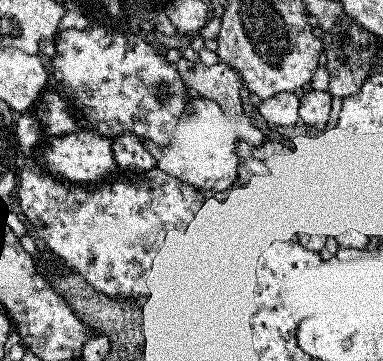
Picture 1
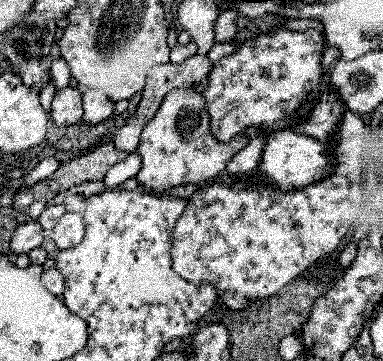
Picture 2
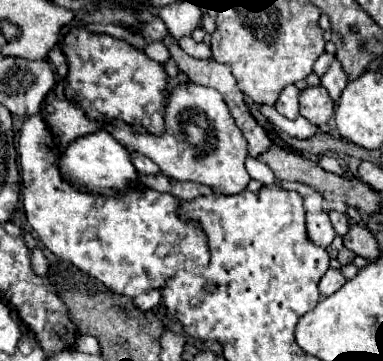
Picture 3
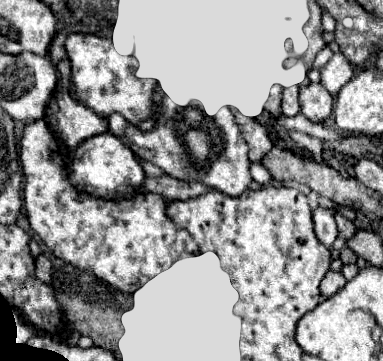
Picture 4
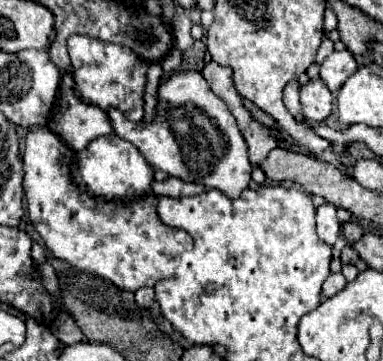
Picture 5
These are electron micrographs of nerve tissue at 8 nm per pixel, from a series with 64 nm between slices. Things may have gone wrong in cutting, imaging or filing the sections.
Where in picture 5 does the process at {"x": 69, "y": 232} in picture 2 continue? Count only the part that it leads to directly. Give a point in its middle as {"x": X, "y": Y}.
{"x": 329, "y": 227}

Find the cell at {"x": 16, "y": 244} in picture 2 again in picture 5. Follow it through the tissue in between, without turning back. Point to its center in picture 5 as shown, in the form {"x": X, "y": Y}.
{"x": 372, "y": 248}

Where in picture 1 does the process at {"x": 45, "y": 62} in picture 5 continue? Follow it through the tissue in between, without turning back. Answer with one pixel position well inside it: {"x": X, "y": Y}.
{"x": 15, "y": 76}

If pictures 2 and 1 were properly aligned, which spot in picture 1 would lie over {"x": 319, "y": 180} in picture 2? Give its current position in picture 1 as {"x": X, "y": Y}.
{"x": 63, "y": 180}

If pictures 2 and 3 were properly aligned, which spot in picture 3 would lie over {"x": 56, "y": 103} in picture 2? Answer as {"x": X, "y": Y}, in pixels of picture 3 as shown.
{"x": 326, "y": 103}

